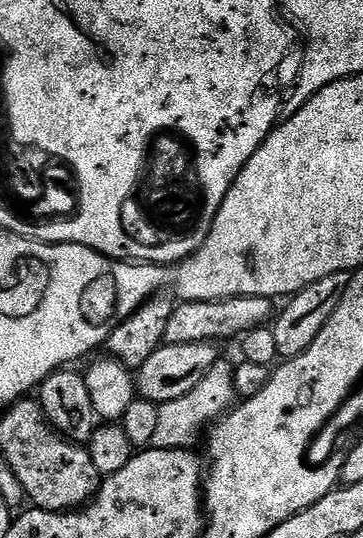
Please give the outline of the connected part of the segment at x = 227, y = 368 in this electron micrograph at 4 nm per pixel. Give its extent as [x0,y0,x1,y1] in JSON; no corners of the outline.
[150,361,235,449]

